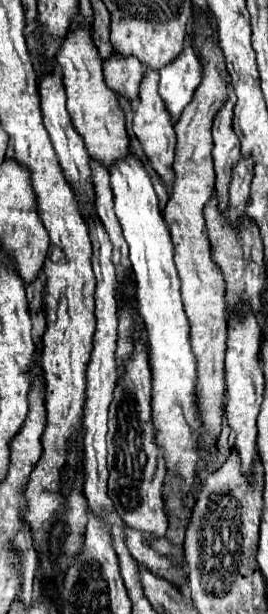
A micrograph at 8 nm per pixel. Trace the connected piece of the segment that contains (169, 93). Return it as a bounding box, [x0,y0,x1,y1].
[159,37,201,123]

